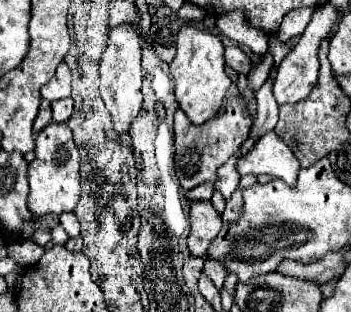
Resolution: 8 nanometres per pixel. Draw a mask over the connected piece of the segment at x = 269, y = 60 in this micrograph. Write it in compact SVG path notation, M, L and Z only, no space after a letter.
M265 55L263 63L255 65L255 67L249 71L249 75L247 75L247 89L253 91L253 93L257 93L257 91L263 87L265 79L269 77L271 67L273 67L273 57L271 57L271 55Z

